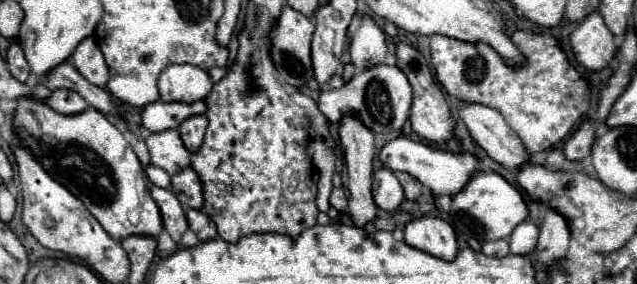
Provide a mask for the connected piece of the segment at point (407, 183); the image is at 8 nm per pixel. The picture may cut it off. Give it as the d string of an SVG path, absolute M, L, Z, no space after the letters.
M399 172L397 178L399 178L399 182L401 182L403 190L405 190L405 198L407 198L407 200L415 200L415 198L419 198L423 186L421 186L421 182L419 182L417 178L413 178L413 176L407 174L407 172Z

